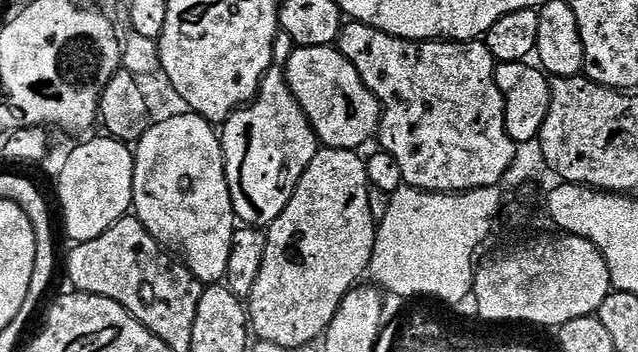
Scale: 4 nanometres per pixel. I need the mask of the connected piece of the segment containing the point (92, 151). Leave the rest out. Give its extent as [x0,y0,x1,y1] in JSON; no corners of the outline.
[59,135,134,242]

